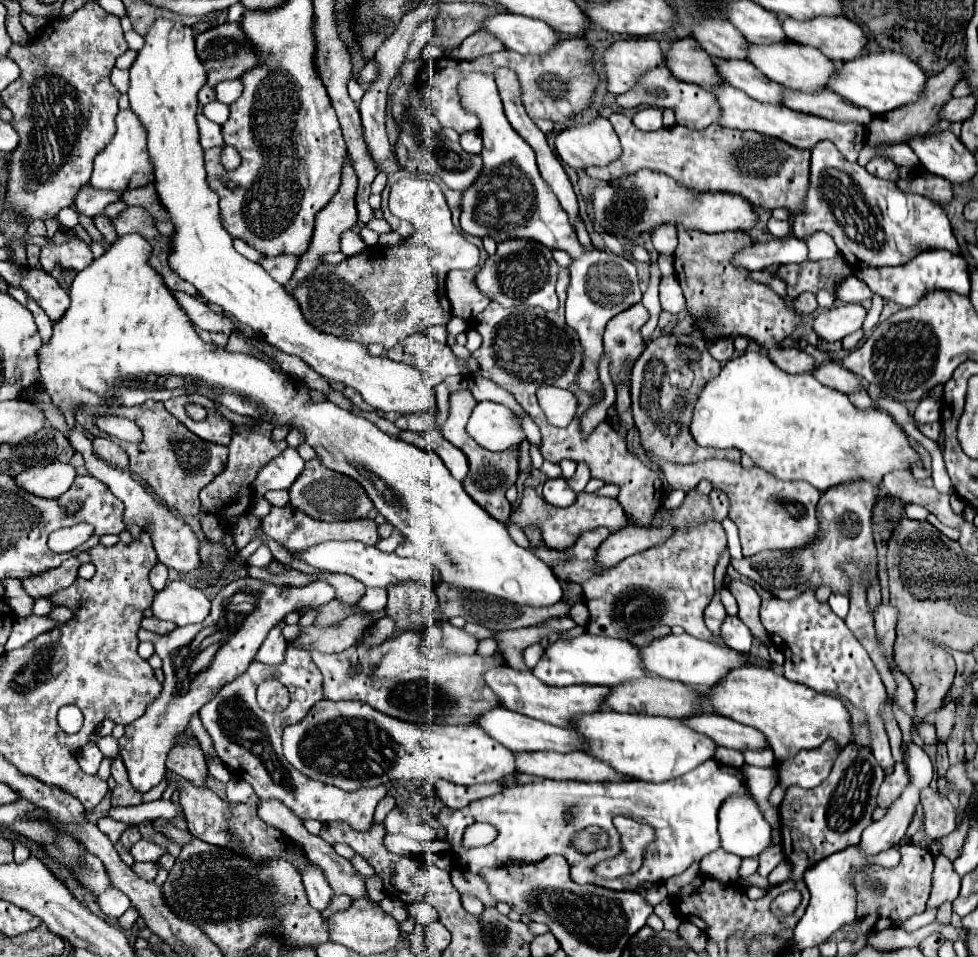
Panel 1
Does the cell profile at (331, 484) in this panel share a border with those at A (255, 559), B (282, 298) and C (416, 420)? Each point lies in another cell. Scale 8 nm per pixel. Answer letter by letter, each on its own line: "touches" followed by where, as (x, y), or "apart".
A: apart
B: apart
C: apart

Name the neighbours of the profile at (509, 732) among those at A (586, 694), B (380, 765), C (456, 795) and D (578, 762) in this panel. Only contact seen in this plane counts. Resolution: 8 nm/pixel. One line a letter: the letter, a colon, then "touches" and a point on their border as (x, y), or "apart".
A: touches (532, 717)
B: touches (493, 738)
C: apart
D: touches (549, 750)

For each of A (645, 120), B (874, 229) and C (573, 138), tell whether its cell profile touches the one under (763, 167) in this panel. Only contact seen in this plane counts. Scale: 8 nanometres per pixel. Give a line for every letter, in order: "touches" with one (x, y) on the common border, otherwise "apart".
A: touches (640, 129)
B: touches (807, 188)
C: touches (618, 144)

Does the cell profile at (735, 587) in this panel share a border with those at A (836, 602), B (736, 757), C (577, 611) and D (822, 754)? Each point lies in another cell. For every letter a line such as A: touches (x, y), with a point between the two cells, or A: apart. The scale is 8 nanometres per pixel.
A: apart
B: apart
C: apart
D: apart

